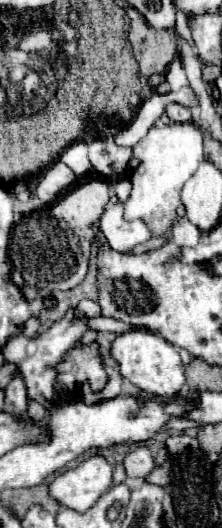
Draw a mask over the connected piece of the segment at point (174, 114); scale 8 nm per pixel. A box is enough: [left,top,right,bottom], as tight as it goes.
[166,104,200,126]

